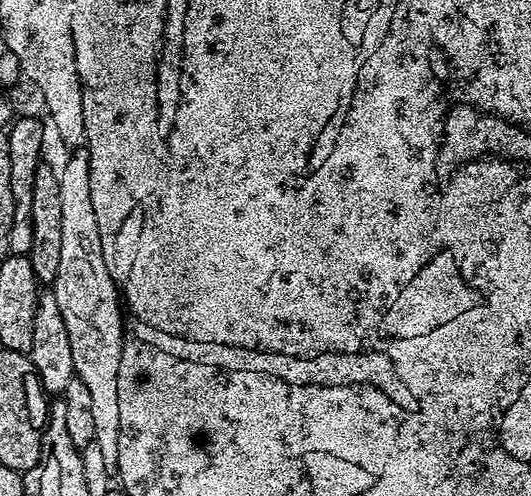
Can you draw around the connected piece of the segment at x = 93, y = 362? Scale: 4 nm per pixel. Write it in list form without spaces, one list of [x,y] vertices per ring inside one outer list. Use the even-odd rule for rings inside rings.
[[[88,147],[75,148],[68,153],[69,157],[65,160],[65,165],[59,168],[57,177],[59,178],[59,194],[61,194],[61,211],[63,217],[63,251],[61,252],[59,261],[59,274],[53,279],[51,290],[55,294],[55,300],[59,302],[59,310],[63,313],[63,322],[67,325],[67,334],[71,337],[71,358],[75,358],[75,366],[73,371],[76,379],[83,382],[83,386],[87,386],[87,390],[91,393],[91,410],[95,410],[95,443],[99,446],[99,450],[103,450],[103,459],[107,462],[107,470],[113,474],[117,471],[117,459],[119,458],[119,358],[123,350],[123,342],[125,341],[125,326],[123,323],[123,300],[119,295],[117,283],[111,278],[111,274],[107,270],[107,262],[103,262],[103,246],[99,238],[99,222],[95,222],[95,206],[91,202],[91,166],[89,165]]]

